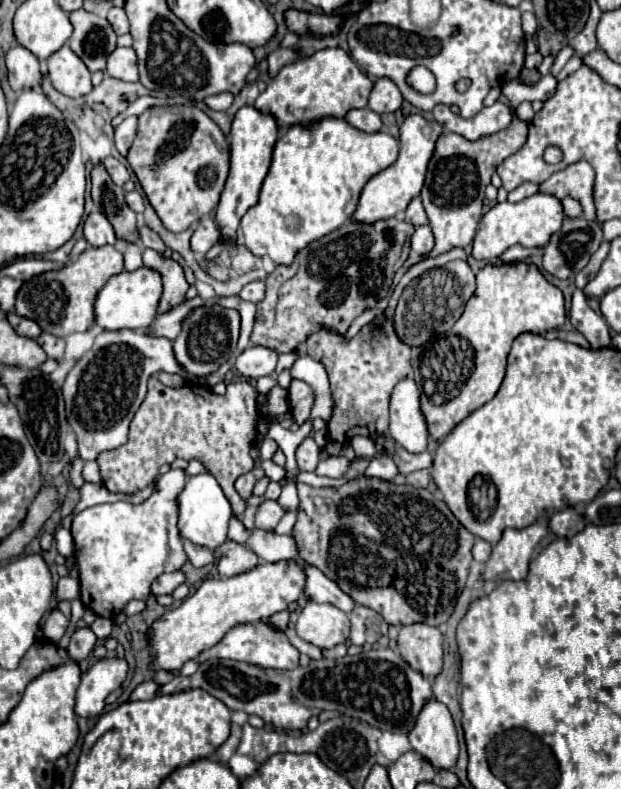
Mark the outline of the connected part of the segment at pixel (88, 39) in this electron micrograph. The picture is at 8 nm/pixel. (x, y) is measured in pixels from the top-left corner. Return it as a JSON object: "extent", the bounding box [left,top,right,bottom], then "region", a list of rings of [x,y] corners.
{"extent":[68,9,116,71],"region":[[[84,9],[70,13],[70,23],[74,27],[68,47],[84,61],[84,65],[94,71],[104,71],[108,55],[116,49],[116,33],[110,23],[96,13],[86,13]]]}

